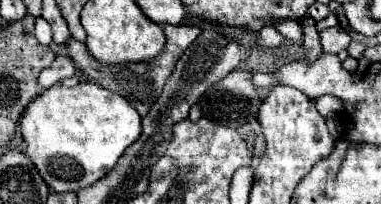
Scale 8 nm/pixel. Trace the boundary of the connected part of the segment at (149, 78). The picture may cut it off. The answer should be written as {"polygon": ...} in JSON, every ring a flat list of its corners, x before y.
{"polygon":[[163,26,163,30,165,30,165,36,167,36,165,48,161,50,159,56,155,56,155,58,151,58,151,60,147,60,147,62,141,62,141,64,135,64,135,62,131,62,131,64,129,64,129,62,127,62,127,64,103,64,103,62,95,60,95,58,89,54,89,50,87,50,87,46,85,46,83,42,77,42,77,40,73,40,73,38,65,44,65,48,67,48,69,58,75,62,77,70,79,70,89,82,99,84,99,86,103,86,103,88,107,88,107,90,119,92,123,98,129,100,131,106,137,108,137,112,139,112,141,116,145,116,145,114,149,112,151,104,157,100,157,96,159,96,159,92,161,92,161,88,163,88,167,76,171,76,171,72,173,72,173,68,175,68,179,56,187,50,187,46,189,46,189,44,197,38,197,34,199,34,199,28,195,28,195,26]]}

